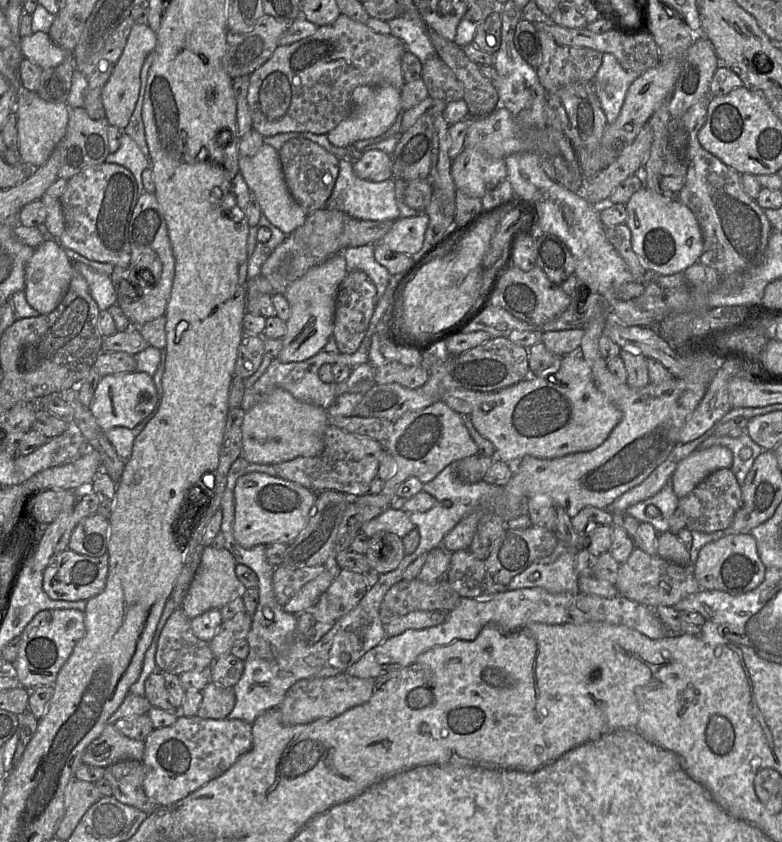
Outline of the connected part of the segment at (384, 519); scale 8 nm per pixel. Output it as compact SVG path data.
M389 507L379 516L360 525L360 533L368 538L378 532L390 532L403 538L411 530L416 529L415 524L410 520L409 514L401 509Z

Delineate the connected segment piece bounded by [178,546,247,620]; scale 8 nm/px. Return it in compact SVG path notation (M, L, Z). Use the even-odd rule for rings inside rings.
M212 546L204 548L200 565L190 584L180 608L191 620L211 609L221 609L230 601L241 597L247 589L239 581L235 573L237 563L234 556L225 548L215 549Z

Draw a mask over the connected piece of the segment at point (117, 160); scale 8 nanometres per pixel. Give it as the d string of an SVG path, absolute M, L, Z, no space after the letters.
M125 132L122 133L121 144L115 153L109 153L105 160L127 168L135 177L138 193L141 196L144 191L142 173L149 167L148 158L142 153L135 141Z

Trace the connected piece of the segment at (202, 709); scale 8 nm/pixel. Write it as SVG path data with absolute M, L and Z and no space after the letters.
M209 681L202 692L202 701L196 716L204 719L228 717L236 703L233 687L224 687Z

